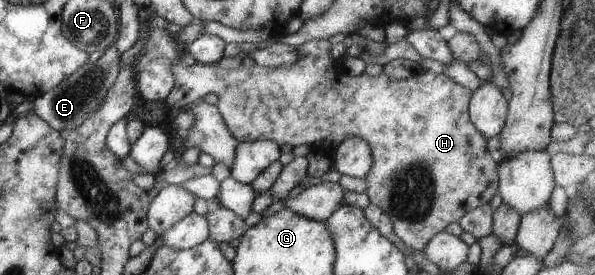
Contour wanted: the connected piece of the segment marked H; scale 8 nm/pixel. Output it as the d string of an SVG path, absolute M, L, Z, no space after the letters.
M314 39L299 44L296 48L296 60L289 65L282 65L279 67L261 67L258 65L249 66L249 68L240 65L235 69L226 70L220 68L216 63L211 65L203 65L200 63L193 64L193 66L185 66L182 61L178 61L172 67L172 74L174 75L174 86L169 92L163 102L166 104L168 111L179 112L195 100L201 99L206 93L212 93L216 95L216 108L223 123L229 133L237 143L244 141L263 141L267 140L275 142L279 147L284 144L289 146L307 146L310 150L327 150L327 148L337 147L345 138L356 137L363 140L370 151L373 167L372 172L365 176L365 191L369 197L371 205L378 206L389 217L391 224L393 225L393 233L403 241L406 247L412 251L421 251L427 242L433 238L433 236L450 223L456 222L463 214L466 214L469 210L478 208L485 205L498 191L498 175L495 162L489 157L486 150L486 141L474 130L468 118L468 105L472 96L472 93L456 84L451 78L448 78L444 74L431 74L429 72L418 70L409 74L408 78L394 80L387 74L380 72L375 78L367 76L365 72L362 72L358 76L349 76L346 72L337 70L337 64L335 60L331 58L329 51L331 44L327 39Z

